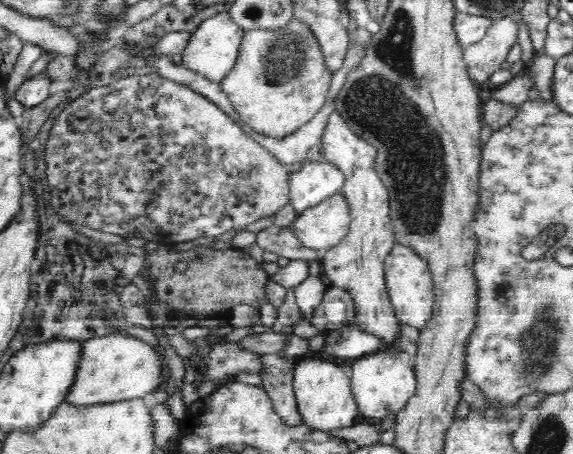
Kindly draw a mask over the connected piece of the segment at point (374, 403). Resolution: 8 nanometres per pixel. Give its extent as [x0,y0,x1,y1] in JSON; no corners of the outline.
[348,347,417,422]

